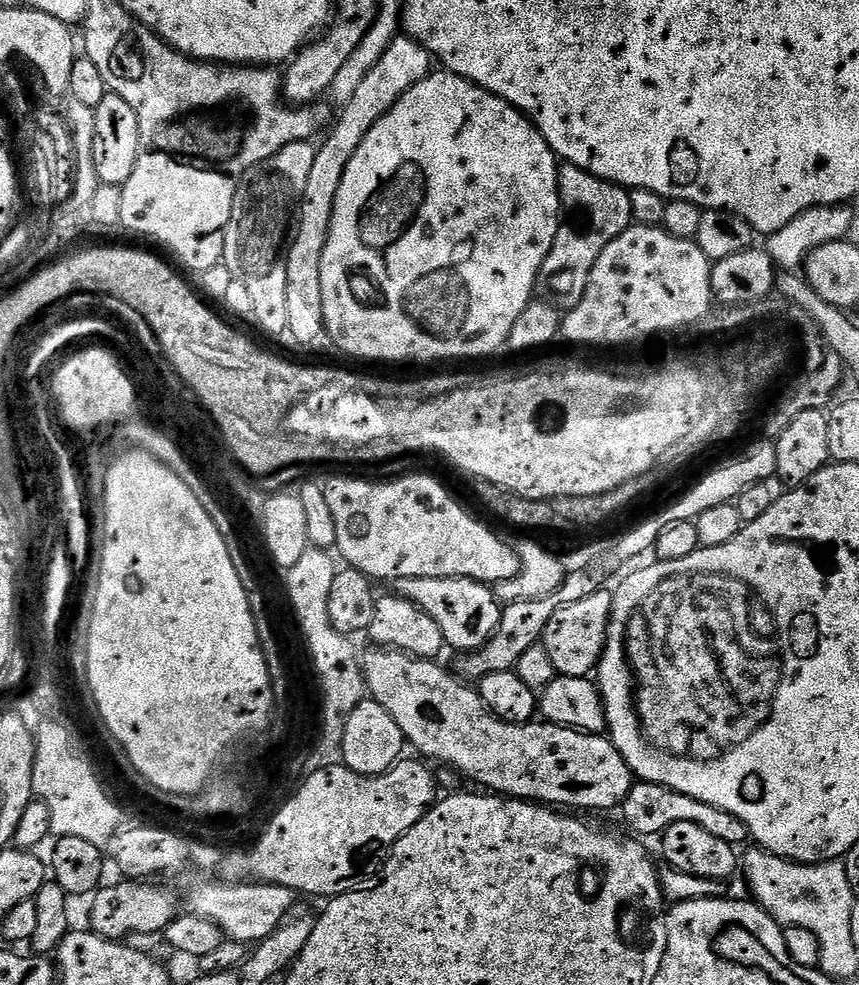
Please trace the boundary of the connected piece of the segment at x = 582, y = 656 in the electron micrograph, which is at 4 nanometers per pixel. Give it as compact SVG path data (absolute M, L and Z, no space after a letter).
M601 590L590 594L590 598L582 598L582 602L562 606L554 618L550 618L542 637L542 647L550 654L550 662L554 662L559 675L591 677L597 671L604 644L608 641L613 597L611 591Z

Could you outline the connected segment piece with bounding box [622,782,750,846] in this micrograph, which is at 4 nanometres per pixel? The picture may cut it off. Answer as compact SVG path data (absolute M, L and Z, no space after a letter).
M643 782L633 783L630 794L626 794L624 799L622 811L624 811L625 822L637 832L633 833L640 838L659 837L670 826L674 826L674 822L694 822L694 826L702 826L702 830L710 830L710 834L722 838L722 842L730 842L734 846L741 846L740 844L744 843L747 845L750 840L748 827L734 814L710 806L698 798L690 798L666 786Z

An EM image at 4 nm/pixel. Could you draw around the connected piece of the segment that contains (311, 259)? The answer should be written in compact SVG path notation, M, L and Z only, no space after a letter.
M398 35L377 65L362 79L354 98L339 111L340 118L332 133L325 138L324 145L321 143L317 147L310 178L306 178L306 190L300 203L300 223L296 225L294 246L290 246L290 262L287 263L286 303L290 314L288 332L300 344L312 344L326 332L322 314L322 250L326 250L334 214L334 198L338 198L342 174L346 174L350 158L354 158L358 146L362 146L372 127L400 101L406 90L425 80L433 68L434 57L431 52L411 36Z

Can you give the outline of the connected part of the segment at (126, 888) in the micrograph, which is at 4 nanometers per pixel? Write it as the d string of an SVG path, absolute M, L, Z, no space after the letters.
M121 879L121 884L101 887L91 897L92 924L91 931L104 937L105 940L123 941L124 936L152 936L163 933L170 922L181 915L182 904L168 888L155 888L152 882L141 882L139 879Z

